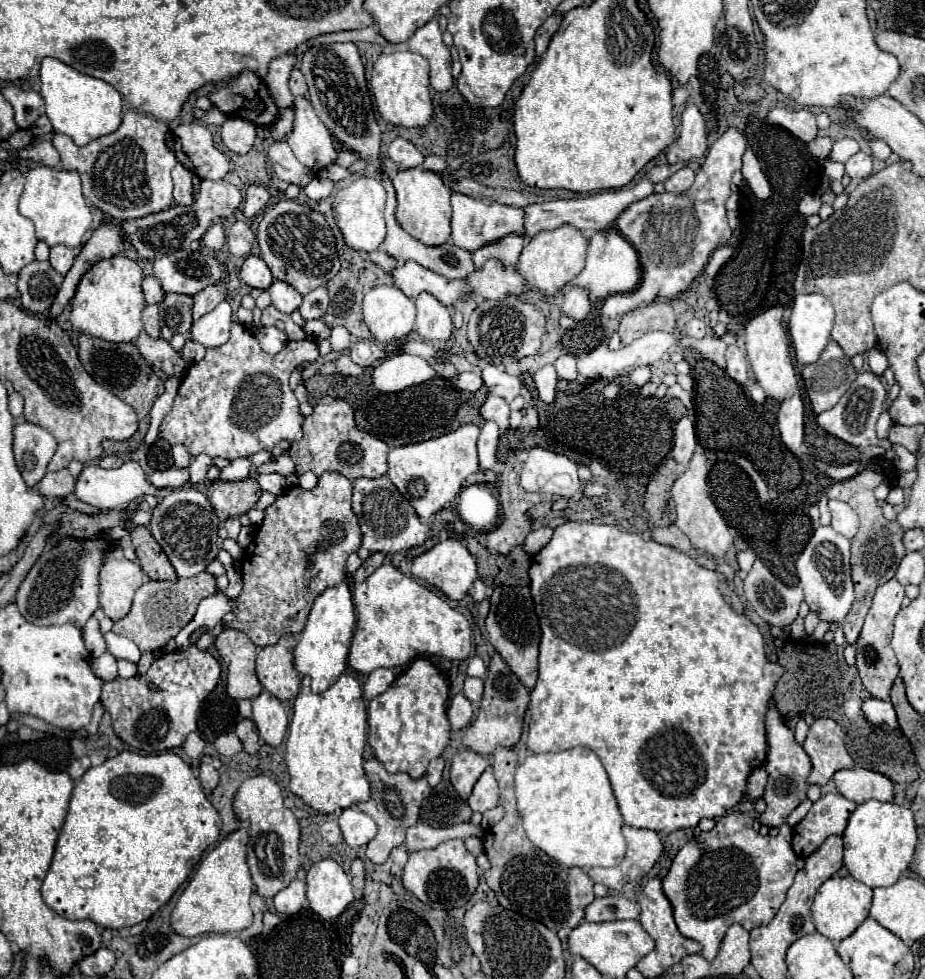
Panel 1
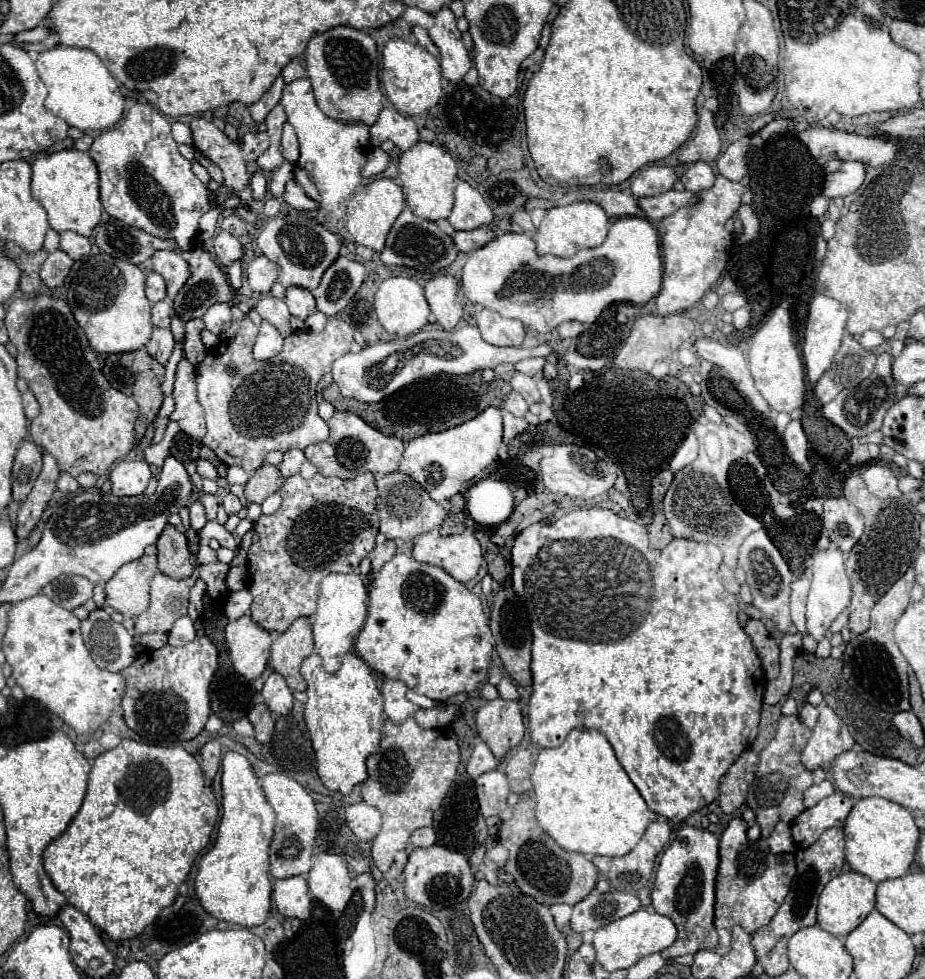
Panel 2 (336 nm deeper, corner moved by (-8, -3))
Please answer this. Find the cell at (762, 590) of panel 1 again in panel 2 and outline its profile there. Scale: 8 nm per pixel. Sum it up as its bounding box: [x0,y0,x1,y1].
[740,530,792,632]

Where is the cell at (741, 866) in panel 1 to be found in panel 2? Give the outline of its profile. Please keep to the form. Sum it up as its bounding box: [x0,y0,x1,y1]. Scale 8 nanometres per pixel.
[716,818,796,954]

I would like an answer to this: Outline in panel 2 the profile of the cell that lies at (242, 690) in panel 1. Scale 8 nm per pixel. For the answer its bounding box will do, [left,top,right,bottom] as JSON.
[226,614,272,680]

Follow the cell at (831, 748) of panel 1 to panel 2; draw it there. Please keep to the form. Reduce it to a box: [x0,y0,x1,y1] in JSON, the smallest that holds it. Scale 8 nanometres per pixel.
[802,706,854,770]

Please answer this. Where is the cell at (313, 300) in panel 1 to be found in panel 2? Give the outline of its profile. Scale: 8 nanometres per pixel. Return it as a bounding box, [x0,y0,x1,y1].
[312,254,366,316]

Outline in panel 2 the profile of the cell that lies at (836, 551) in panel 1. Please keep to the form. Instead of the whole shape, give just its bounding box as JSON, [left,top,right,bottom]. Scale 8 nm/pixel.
[806,548,852,642]

